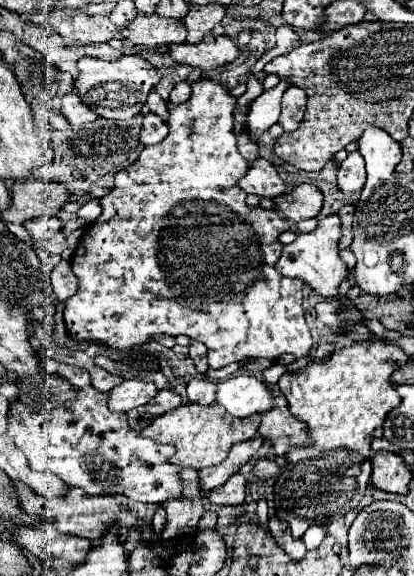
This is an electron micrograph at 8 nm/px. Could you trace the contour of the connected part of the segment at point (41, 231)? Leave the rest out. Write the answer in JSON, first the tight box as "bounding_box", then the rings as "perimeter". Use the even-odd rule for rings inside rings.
{"bounding_box":[24,217,64,241],"perimeter":[[[34,217],[34,219],[24,223],[24,229],[30,233],[30,237],[40,241],[40,239],[54,237],[62,229],[62,225],[64,223],[56,217]]]}

